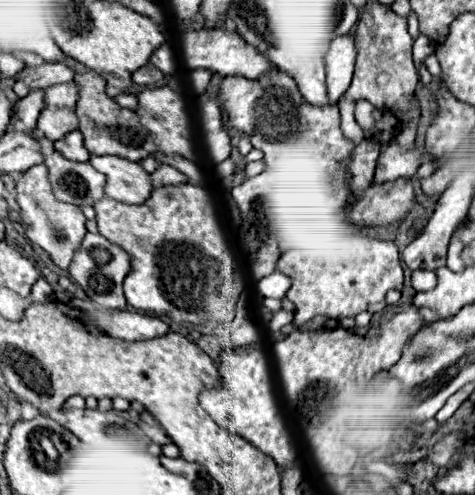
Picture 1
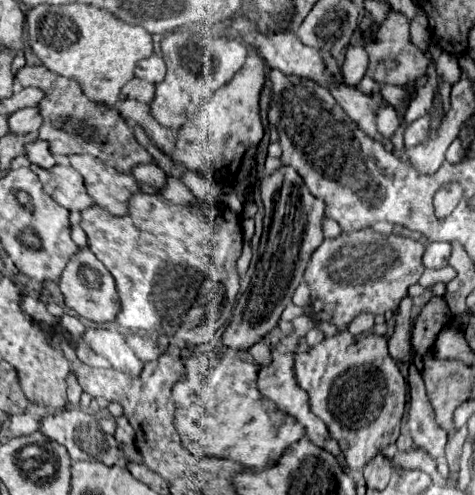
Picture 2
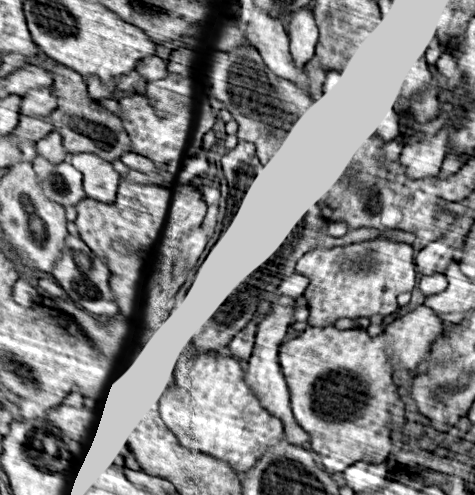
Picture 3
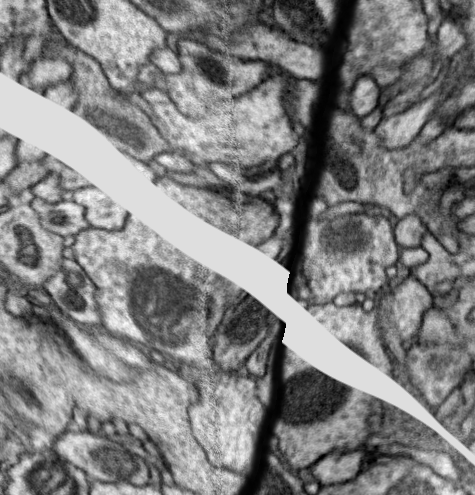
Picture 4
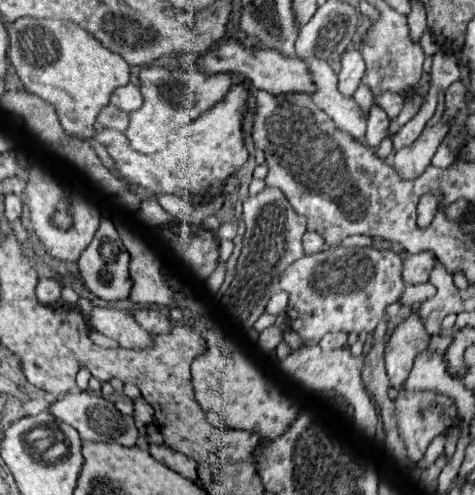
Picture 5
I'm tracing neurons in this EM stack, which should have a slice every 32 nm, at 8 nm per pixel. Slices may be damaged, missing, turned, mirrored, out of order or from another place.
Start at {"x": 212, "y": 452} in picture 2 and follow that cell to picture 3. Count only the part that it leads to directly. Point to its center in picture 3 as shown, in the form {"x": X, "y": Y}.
{"x": 212, "y": 411}

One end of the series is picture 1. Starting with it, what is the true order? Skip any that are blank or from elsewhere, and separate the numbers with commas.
1, 3, 4, 5, 2

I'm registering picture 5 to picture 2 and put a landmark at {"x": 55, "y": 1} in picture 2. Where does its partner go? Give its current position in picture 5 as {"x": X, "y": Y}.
{"x": 39, "y": 13}

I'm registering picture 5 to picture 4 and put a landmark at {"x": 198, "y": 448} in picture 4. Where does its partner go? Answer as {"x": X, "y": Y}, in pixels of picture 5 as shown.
{"x": 195, "y": 408}

